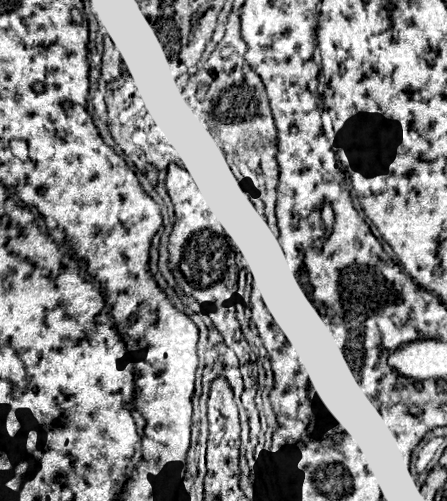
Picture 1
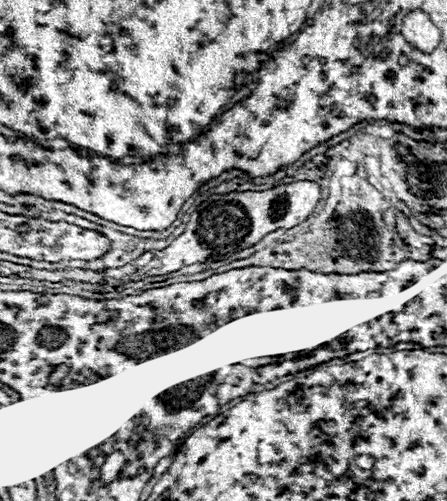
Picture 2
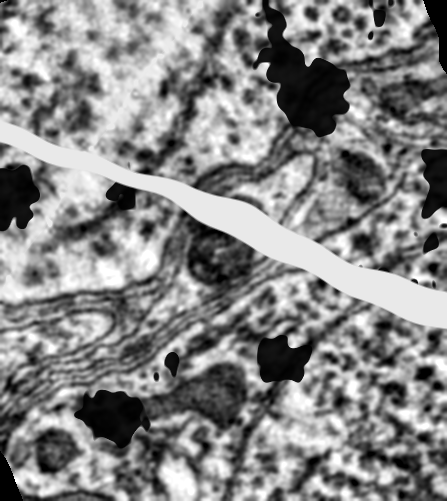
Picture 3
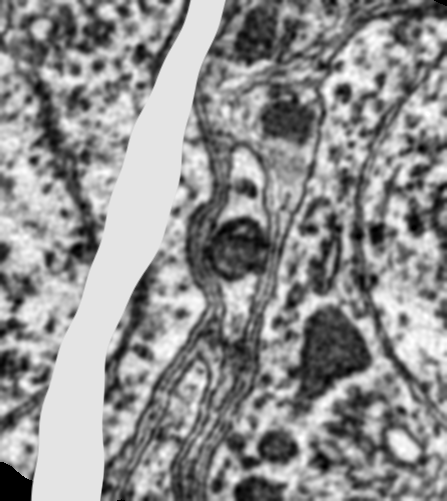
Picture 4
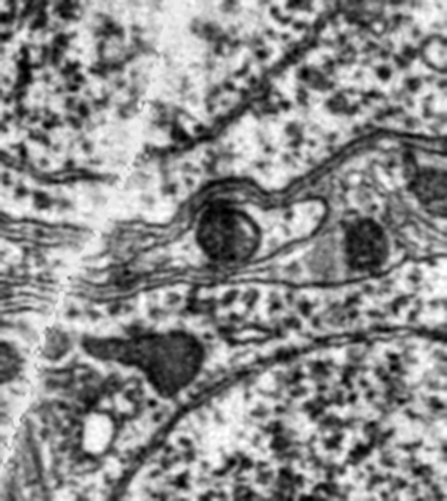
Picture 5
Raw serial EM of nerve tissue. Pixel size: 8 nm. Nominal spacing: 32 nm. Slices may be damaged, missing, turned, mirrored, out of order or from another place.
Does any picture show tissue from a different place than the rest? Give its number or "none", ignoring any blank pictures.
none

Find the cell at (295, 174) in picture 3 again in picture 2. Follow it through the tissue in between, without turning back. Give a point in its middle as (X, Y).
(230, 224)

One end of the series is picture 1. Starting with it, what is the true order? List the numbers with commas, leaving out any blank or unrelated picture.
1, 3, 5, 4, 2

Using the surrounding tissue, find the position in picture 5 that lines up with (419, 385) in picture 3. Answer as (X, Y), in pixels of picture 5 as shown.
(355, 437)

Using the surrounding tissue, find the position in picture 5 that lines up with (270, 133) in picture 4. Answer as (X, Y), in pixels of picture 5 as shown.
(349, 230)

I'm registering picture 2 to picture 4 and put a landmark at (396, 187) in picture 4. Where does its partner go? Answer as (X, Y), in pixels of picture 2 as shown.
(347, 393)

